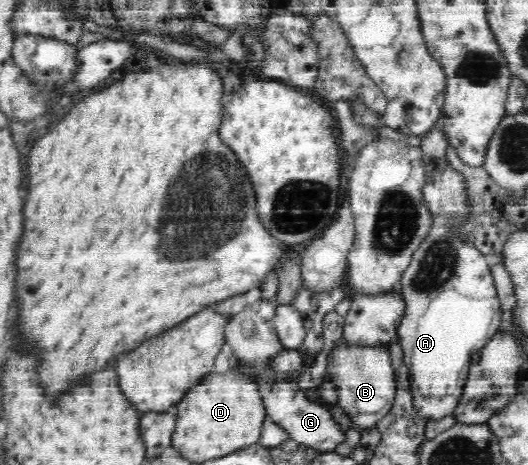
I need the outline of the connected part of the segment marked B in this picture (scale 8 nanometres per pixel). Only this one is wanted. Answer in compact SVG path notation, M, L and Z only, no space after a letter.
M341 335L326 352L326 382L333 386L338 396L338 405L347 415L373 415L383 411L387 405L393 405L397 391L396 371L388 345L355 343Z

